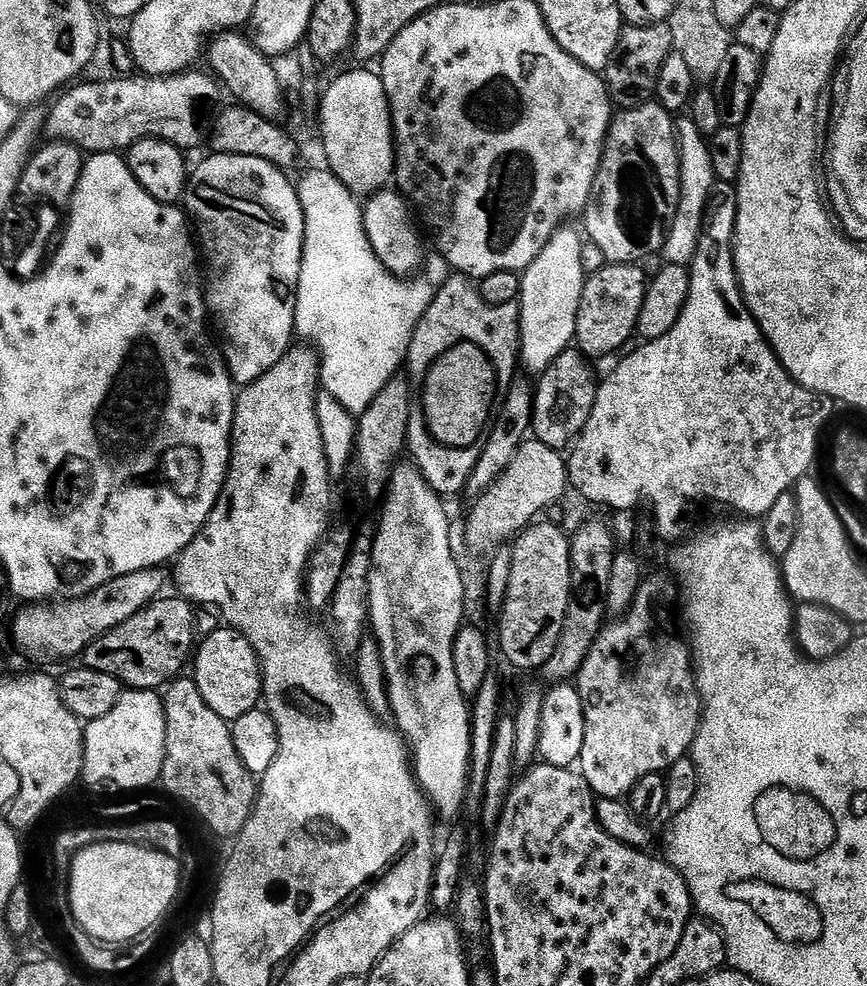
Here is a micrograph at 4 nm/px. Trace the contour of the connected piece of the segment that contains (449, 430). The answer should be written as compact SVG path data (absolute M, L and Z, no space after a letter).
M468 341L453 344L431 365L422 381L424 392L420 407L435 443L447 448L469 449L488 416L490 394L494 392L495 374L489 357Z

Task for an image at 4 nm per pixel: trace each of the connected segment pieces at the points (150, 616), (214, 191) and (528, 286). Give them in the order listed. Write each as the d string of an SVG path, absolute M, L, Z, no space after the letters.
M165 598L157 599L155 602L152 602L144 607L140 611L135 611L131 614L125 615L125 620L121 622L113 623L112 627L109 628L106 632L102 633L100 636L94 637L88 645L85 646L82 653L82 664L83 667L89 668L90 670L98 670L102 674L110 674L114 678L118 678L121 682L121 685L127 686L132 690L160 690L165 687L169 682L177 679L181 675L180 672L184 668L184 663L189 663L190 653L194 648L194 640L192 644L192 611L194 611L193 605L189 601L183 598L175 598L176 600L164 600Z
M227 154L209 155L209 160L204 160L200 165L193 167L190 172L190 179L186 189L186 212L193 221L201 220L200 236L198 232L198 244L202 249L202 256L208 259L206 264L206 312L209 317L220 327L220 336L224 339L222 355L232 373L233 381L237 385L247 386L253 384L257 377L263 374L271 364L276 363L288 350L294 338L296 327L296 313L294 311L293 296L296 290L296 283L300 277L300 263L304 253L304 215L302 206L298 202L293 181L287 180L282 173L276 169L277 165L271 160L263 160L260 156L230 156Z
M562 226L548 239L546 246L538 254L538 258L534 258L534 262L530 262L530 266L524 269L520 278L520 291L518 293L518 305L520 308L520 347L518 349L518 355L520 355L521 362L524 363L525 369L523 369L523 371L528 374L531 374L530 372L541 374L546 371L559 355L562 355L563 352L570 348L570 345L575 339L576 314L579 309L580 294L583 291L584 281L586 279L586 271L584 272L584 260L580 257L580 236L574 229L568 227L569 226Z

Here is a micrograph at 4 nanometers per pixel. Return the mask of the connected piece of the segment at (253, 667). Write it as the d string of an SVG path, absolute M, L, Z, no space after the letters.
M220 626L217 632L210 633L201 644L199 641L194 652L194 664L195 660L196 686L206 706L210 706L210 710L214 710L218 718L229 722L237 720L242 718L242 714L253 711L261 703L260 659L241 632Z

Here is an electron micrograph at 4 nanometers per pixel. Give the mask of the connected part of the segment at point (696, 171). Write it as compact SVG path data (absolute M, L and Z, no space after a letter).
M694 121L684 124L684 128L676 128L678 136L684 132L684 139L678 142L680 150L680 205L676 216L668 225L668 237L664 240L662 258L664 264L691 265L694 254L698 250L700 234L704 231L704 217L708 210L708 199L712 196L712 185L717 183L718 176L712 169L712 156L708 153L709 144L698 130Z

